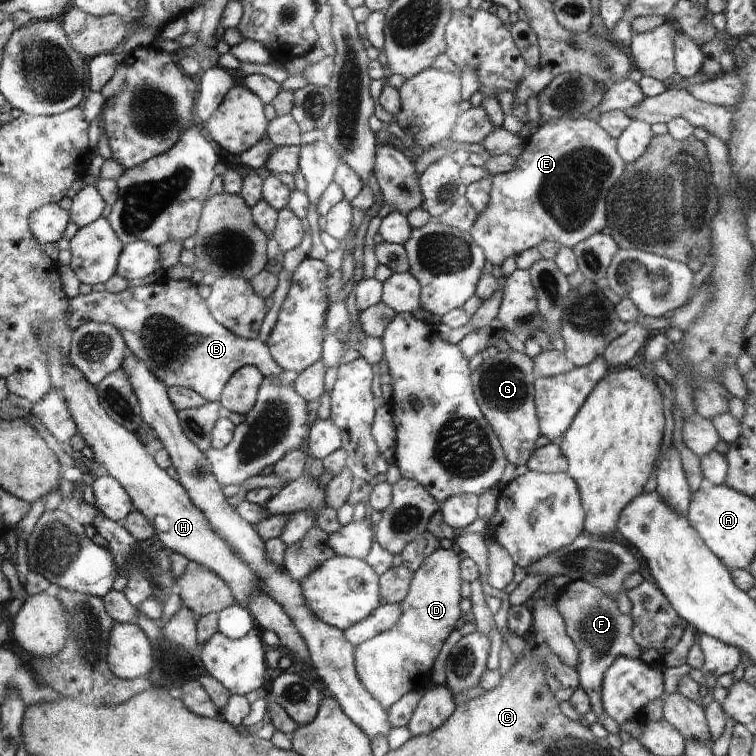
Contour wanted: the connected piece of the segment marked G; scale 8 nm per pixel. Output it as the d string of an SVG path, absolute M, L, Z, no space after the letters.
M506 350L486 358L478 370L472 372L472 386L476 386L476 402L496 433L508 462L522 466L535 452L534 444L540 436L539 418L534 410L534 388L532 388L532 360L526 353Z

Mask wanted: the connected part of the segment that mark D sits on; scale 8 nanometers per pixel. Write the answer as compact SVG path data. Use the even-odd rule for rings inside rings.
M440 547L426 556L418 570L413 572L405 599L400 602L402 614L398 622L390 630L355 648L353 660L358 678L384 710L390 709L405 694L422 691L432 684L432 664L463 613L458 608L462 599L461 563L462 555L452 549Z

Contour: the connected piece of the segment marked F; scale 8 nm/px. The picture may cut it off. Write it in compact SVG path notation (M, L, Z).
M586 580L570 581L559 588L555 608L562 615L566 634L580 654L580 660L576 666L579 674L579 686L587 692L591 710L598 718L597 722L602 724L610 734L618 734L620 732L619 724L616 724L604 712L601 690L604 672L616 658L640 659L641 648L634 642L631 635L634 624L631 613L620 612L616 600L610 594L604 594L600 588L588 584Z

